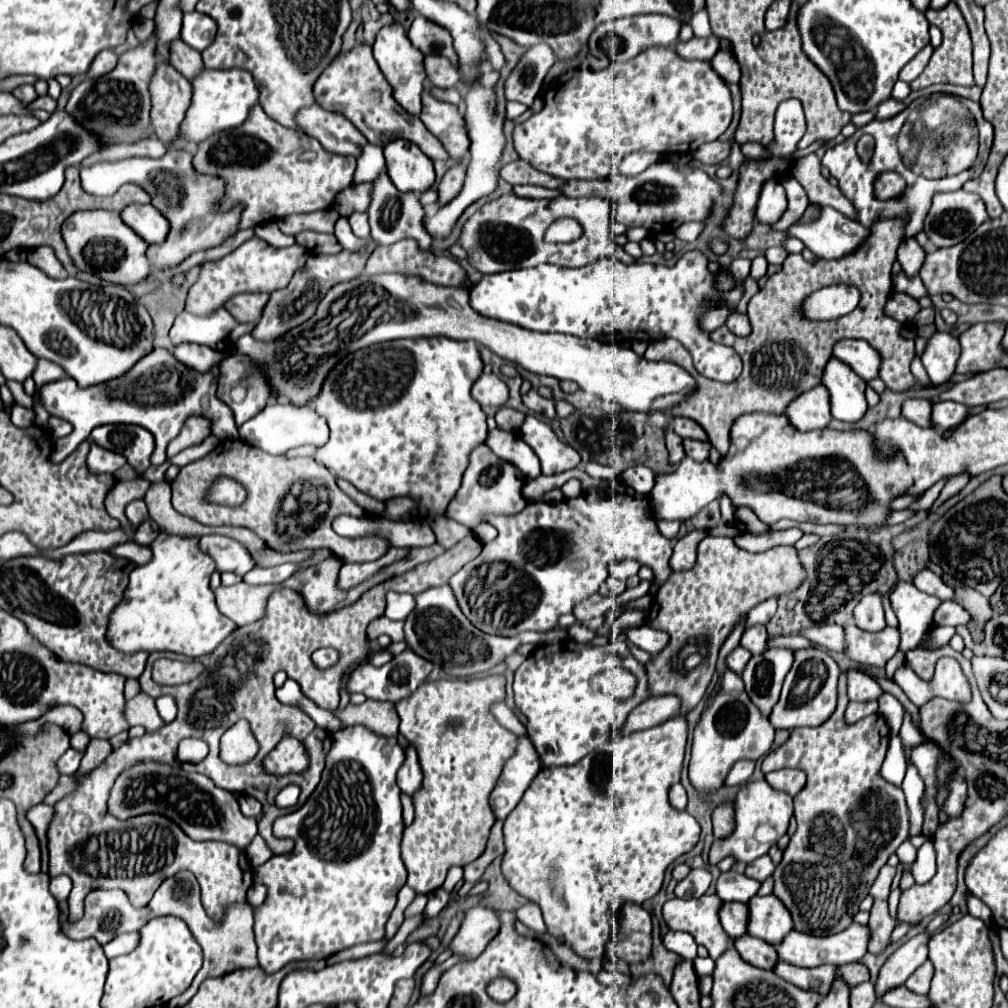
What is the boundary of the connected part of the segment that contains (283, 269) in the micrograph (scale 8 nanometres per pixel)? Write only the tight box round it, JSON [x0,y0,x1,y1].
[185,236,307,314]

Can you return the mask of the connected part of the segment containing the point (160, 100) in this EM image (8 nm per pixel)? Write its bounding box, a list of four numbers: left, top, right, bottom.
[151,66,191,146]

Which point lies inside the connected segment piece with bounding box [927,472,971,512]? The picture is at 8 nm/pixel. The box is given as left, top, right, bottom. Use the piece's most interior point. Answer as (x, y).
(955, 484)

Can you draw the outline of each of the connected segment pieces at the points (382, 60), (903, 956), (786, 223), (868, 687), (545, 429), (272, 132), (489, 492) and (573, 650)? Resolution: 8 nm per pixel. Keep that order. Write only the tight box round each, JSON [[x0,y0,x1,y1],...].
[[373,22,425,116],[875,914,950,998],[772,176,809,231],[847,670,883,702],[521,416,581,474],[193,106,355,230],[447,446,527,518],[513,638,651,766]]

